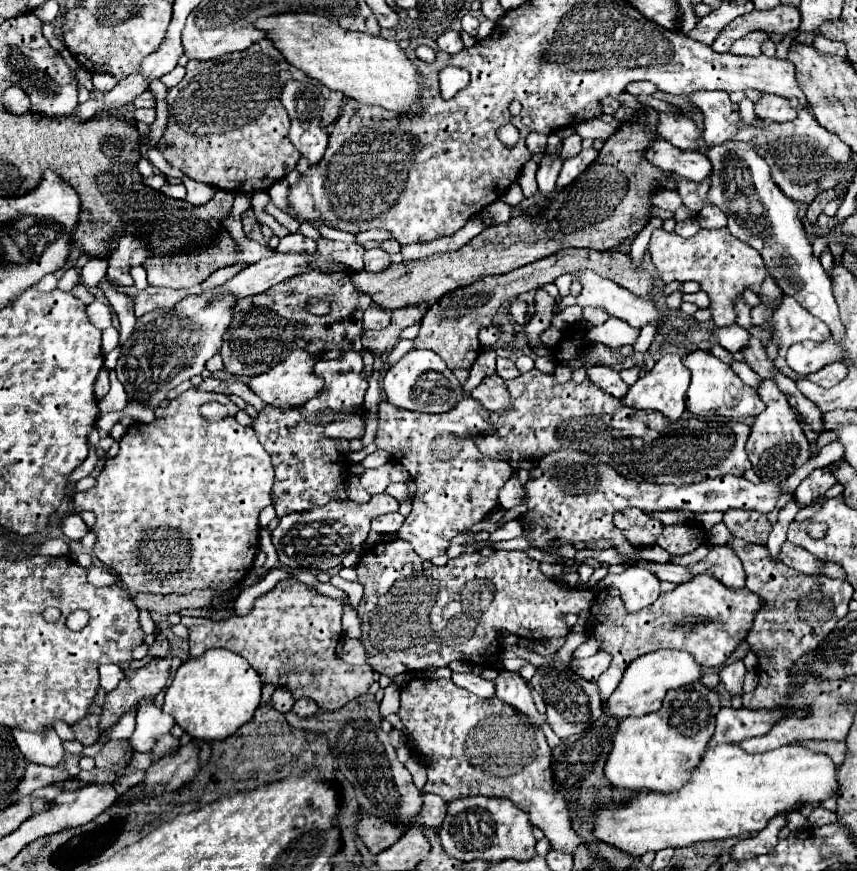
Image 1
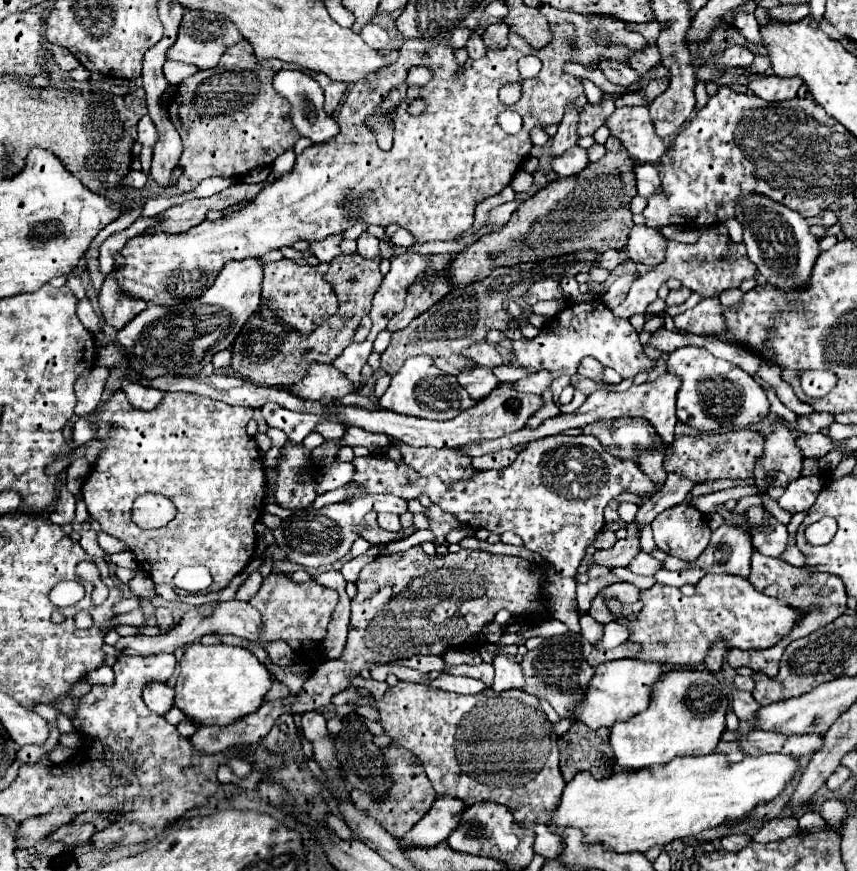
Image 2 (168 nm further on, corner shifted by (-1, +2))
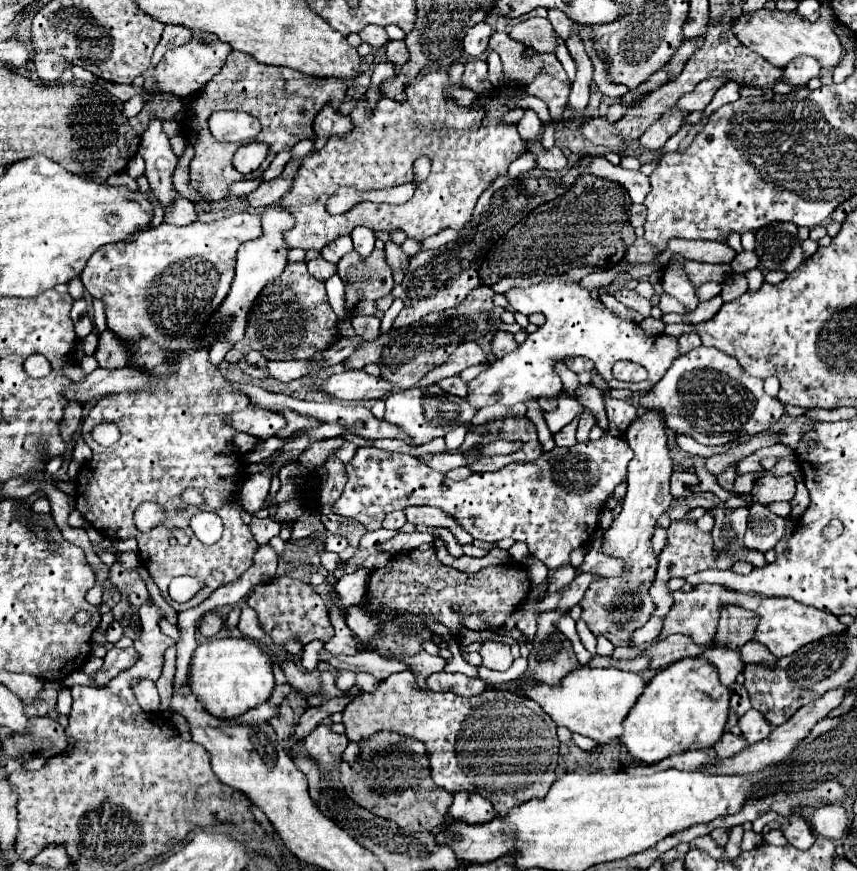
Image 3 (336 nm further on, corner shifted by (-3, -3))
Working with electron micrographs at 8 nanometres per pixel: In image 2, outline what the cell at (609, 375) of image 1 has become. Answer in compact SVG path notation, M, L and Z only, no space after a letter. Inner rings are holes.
M583 358L581 364L579 364L579 368L577 368L577 372L579 372L581 376L587 376L587 378L591 378L591 380L603 384L603 382L601 382L603 366L601 366L599 362L595 362L595 358Z

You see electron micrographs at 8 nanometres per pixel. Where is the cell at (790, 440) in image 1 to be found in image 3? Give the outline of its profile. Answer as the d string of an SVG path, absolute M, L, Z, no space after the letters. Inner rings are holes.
M793 475L759 477L755 481L751 495L761 505L769 505L775 501L791 501L795 495L795 479L793 479Z

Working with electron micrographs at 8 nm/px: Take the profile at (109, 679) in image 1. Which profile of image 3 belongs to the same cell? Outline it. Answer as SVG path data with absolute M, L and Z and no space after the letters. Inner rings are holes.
M77 671L77 673L69 675L69 679L65 679L63 683L65 683L67 687L73 687L73 685L89 685L89 687L97 687L95 681L93 681L87 673L83 673L83 671Z

